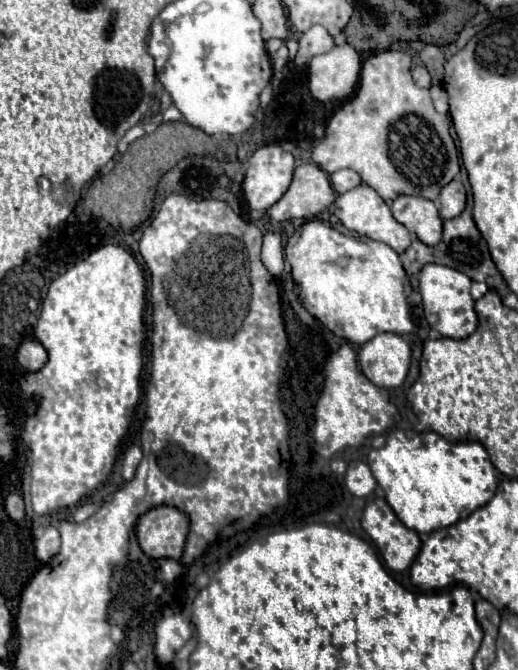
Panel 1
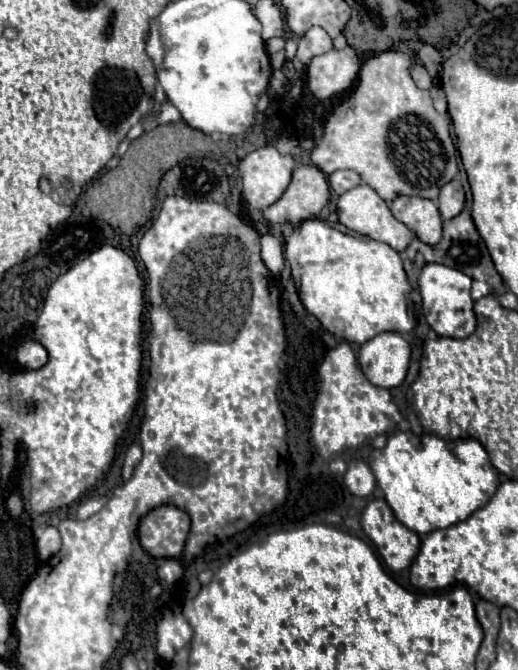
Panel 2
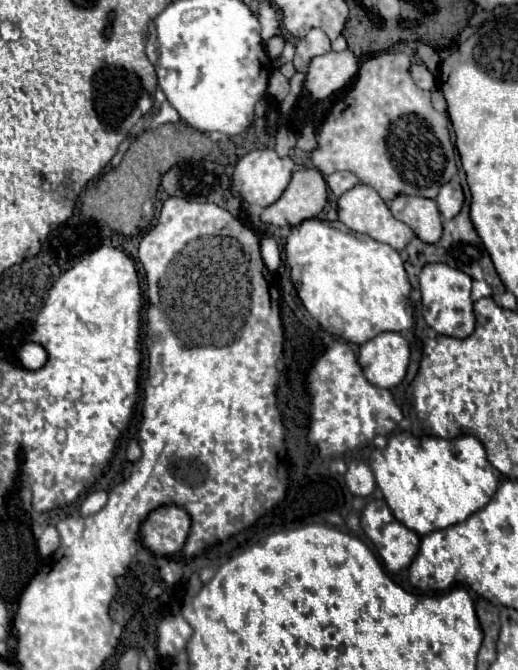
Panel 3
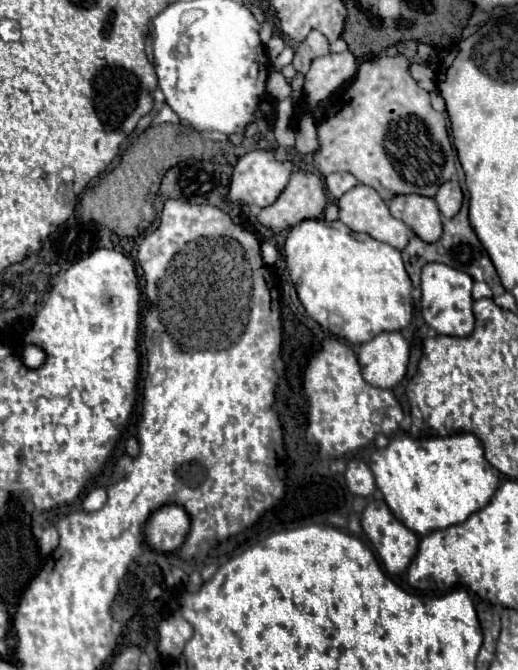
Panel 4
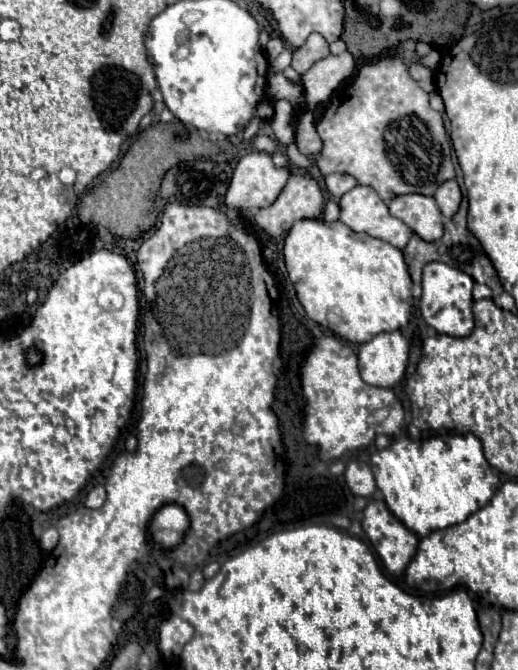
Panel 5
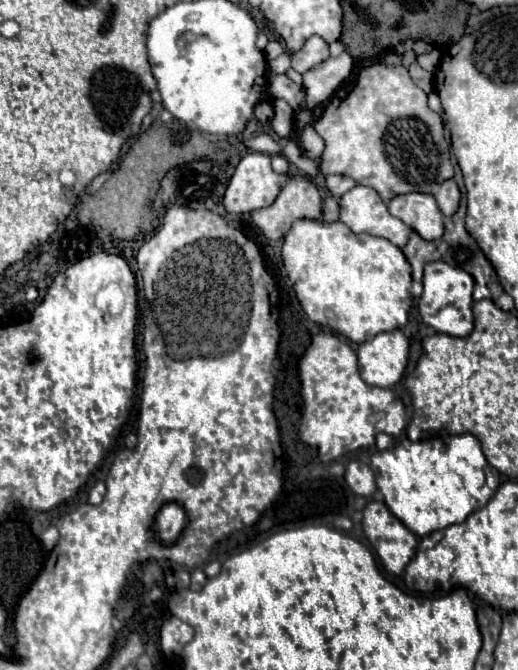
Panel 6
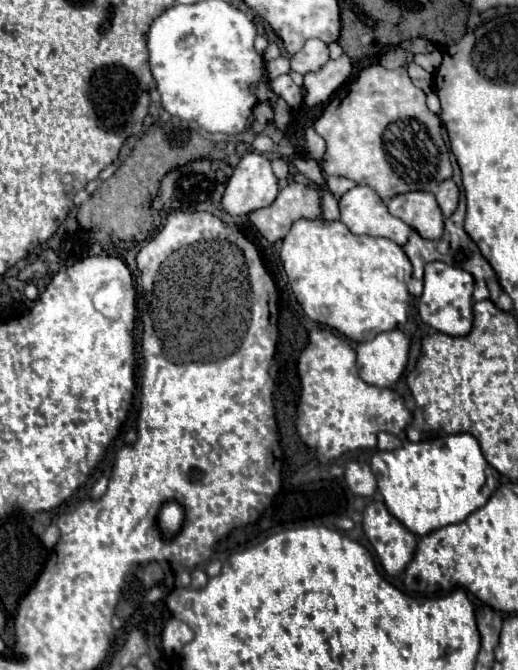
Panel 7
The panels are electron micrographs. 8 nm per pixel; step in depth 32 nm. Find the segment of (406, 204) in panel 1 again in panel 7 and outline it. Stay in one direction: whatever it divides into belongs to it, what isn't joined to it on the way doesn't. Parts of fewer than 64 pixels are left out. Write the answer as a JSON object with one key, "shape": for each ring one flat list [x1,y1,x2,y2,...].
{"shape":[[432,192,398,194,388,202,388,210,412,226,422,238,436,240,444,230,444,214]]}

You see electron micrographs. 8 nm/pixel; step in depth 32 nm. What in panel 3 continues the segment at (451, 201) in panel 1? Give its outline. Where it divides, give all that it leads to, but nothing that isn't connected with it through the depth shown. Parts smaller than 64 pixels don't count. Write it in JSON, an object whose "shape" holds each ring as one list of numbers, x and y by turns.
{"shape":[[458,178,450,180,448,184,444,184,440,188,436,204,438,204,438,210,444,218,454,218,460,212,462,204,464,204,464,192,462,192,462,186,460,186]]}

